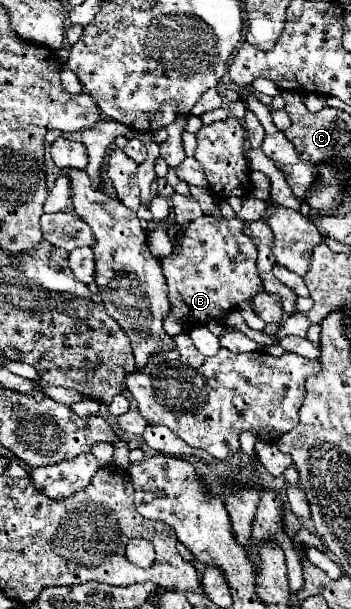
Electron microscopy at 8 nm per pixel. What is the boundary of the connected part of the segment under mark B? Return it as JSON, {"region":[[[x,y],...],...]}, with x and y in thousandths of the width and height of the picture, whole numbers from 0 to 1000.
{"region":[[[570,355],[519,378],[513,414],[462,424],[462,443],[479,463],[484,512],[467,522],[467,542],[501,552],[536,539],[581,535],[604,525],[678,506],[684,496],[712,496],[752,476],[746,456],[729,443],[724,394],[695,384],[695,361]]]}

